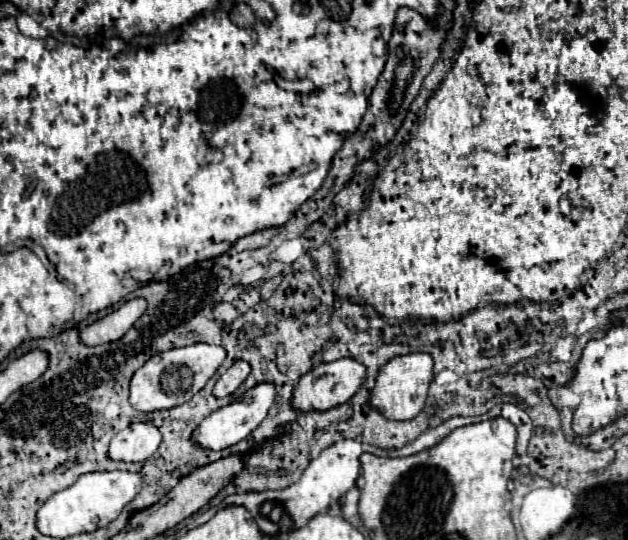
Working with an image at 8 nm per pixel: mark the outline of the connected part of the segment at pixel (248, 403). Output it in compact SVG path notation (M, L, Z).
M264 382L264 384L258 384L258 386L250 388L244 394L244 400L236 400L236 402L224 406L224 408L214 410L210 416L206 416L190 436L192 444L196 444L204 450L224 450L224 448L230 448L230 446L238 444L240 440L248 438L248 434L266 418L270 406L274 402L274 396L276 396L274 384Z

